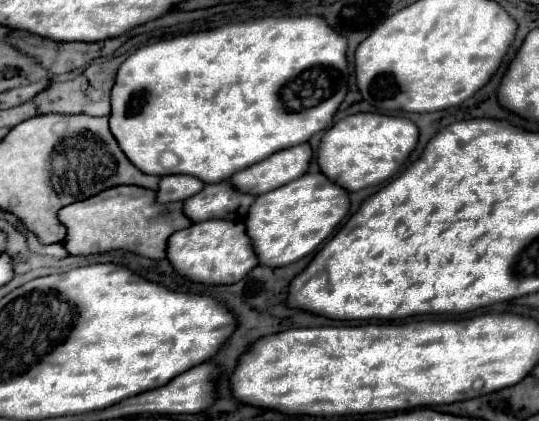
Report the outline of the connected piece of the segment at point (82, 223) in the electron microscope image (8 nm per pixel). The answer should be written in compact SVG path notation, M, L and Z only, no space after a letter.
M117 185L95 197L71 203L59 211L59 221L67 227L65 247L71 255L129 249L151 259L165 259L171 233L191 225L191 219L183 213L183 201L159 203L155 191L135 185Z

